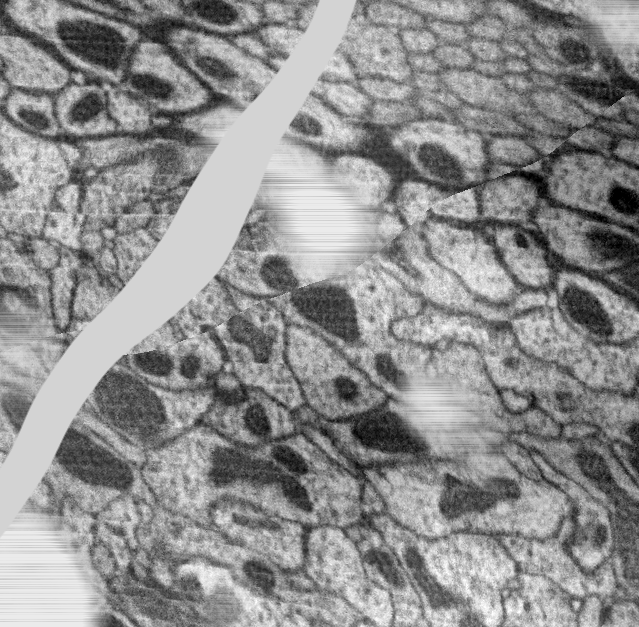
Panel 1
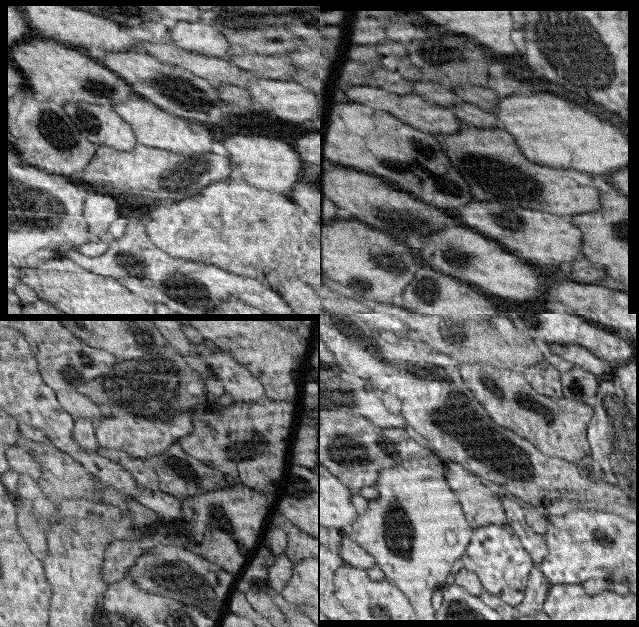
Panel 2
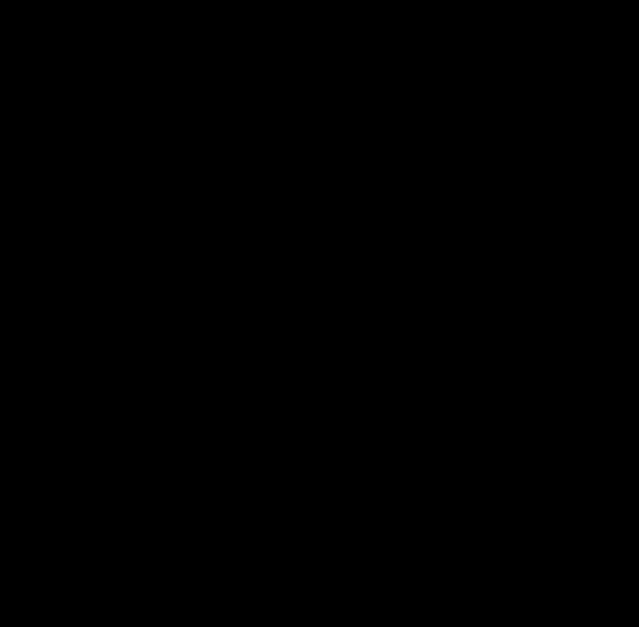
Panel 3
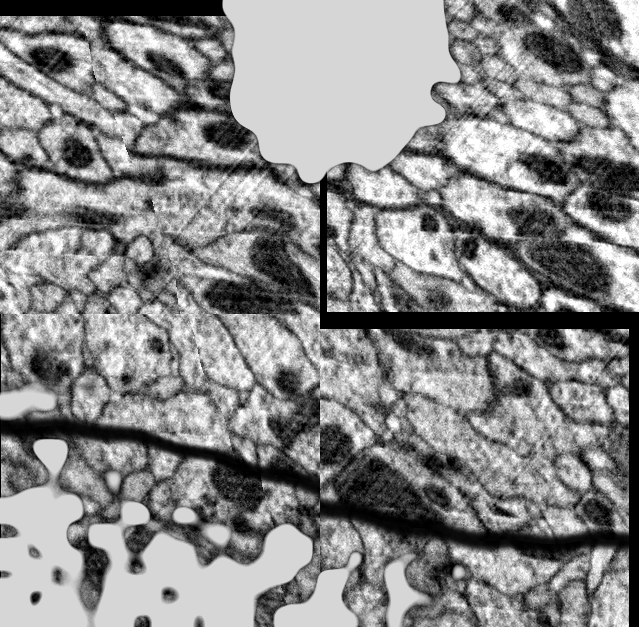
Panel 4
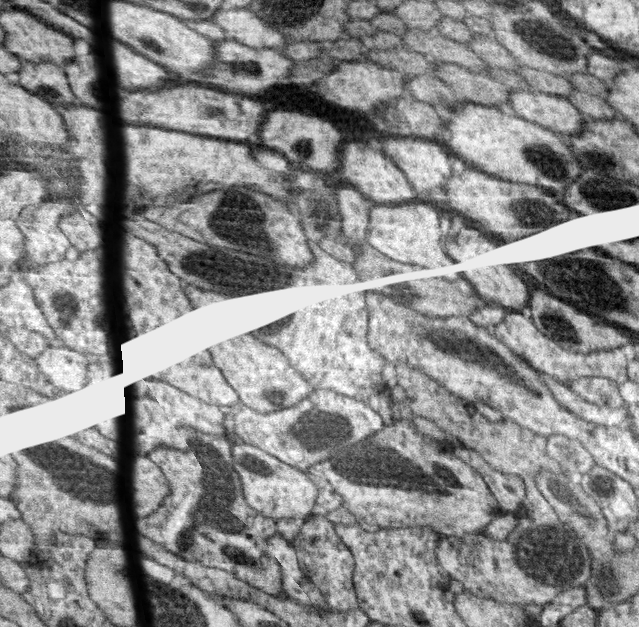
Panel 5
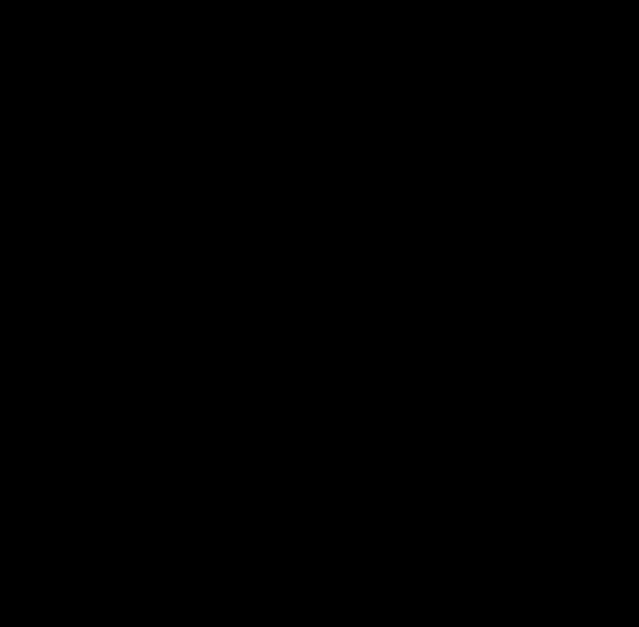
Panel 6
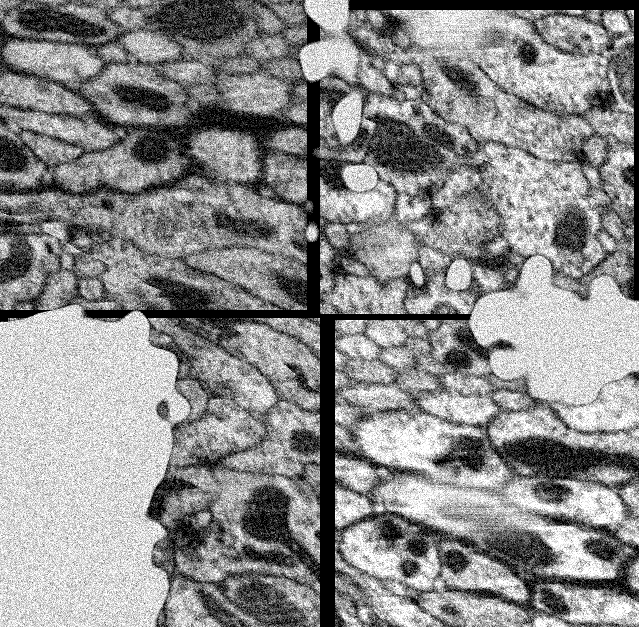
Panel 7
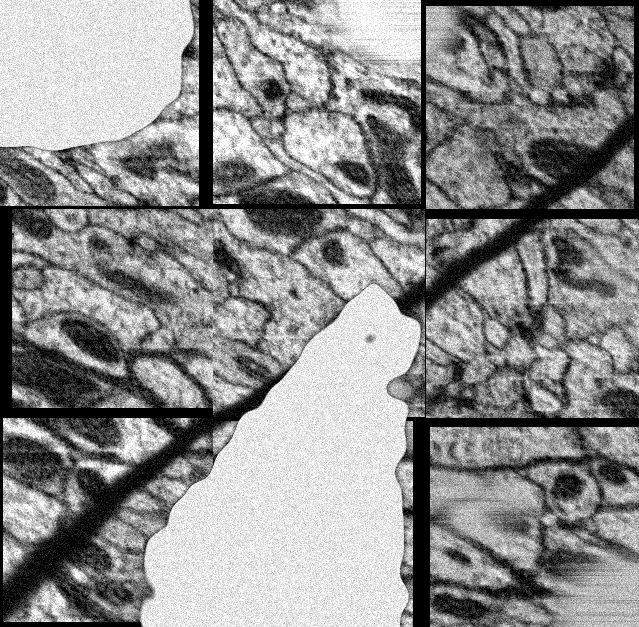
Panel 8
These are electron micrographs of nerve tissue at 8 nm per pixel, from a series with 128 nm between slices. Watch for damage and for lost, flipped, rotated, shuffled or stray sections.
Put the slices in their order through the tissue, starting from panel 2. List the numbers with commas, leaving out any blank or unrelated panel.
2, 7, 4, 5, 8, 1

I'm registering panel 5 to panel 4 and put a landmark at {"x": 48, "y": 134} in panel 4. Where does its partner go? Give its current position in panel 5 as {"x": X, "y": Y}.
{"x": 63, "y": 71}

